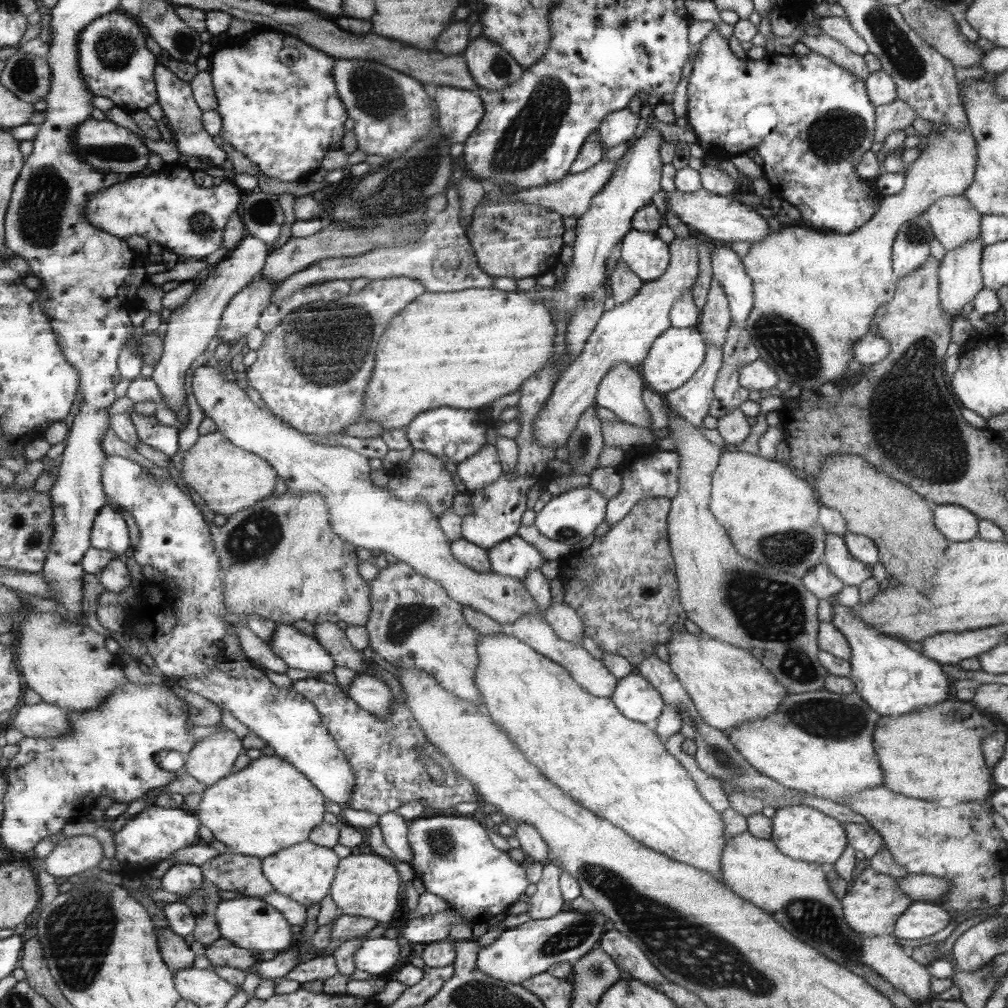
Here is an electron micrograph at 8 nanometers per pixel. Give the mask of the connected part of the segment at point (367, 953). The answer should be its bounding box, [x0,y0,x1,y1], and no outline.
[354,936,402,975]

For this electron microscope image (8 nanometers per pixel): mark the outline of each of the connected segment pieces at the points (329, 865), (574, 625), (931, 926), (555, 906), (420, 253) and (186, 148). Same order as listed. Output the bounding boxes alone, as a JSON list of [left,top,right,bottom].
[[261,840,340,907],[544,603,585,644],[893,901,951,940],[526,861,564,920],[271,168,494,303],[157,63,226,167]]

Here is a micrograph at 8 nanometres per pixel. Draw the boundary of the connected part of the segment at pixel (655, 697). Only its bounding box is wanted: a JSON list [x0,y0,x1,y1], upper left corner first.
[611,672,666,726]

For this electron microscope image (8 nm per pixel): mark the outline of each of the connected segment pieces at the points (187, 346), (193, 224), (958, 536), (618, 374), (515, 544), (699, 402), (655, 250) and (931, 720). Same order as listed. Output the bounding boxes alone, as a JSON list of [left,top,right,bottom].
[[151,234,271,414],[83,172,240,259],[933,505,979,543],[596,363,654,430],[487,535,547,581],[666,345,723,426],[620,230,672,282],[873,698,998,804]]

